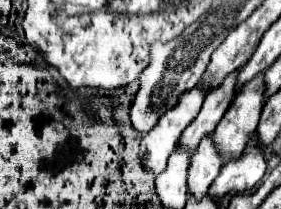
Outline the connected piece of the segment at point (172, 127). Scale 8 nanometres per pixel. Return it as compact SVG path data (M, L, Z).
M201 87L191 89L181 97L177 107L167 111L155 129L151 129L143 139L141 139L141 151L139 159L141 165L147 173L159 175L165 171L167 159L173 153L173 147L177 145L183 129L197 117L201 103L205 99L205 93Z

